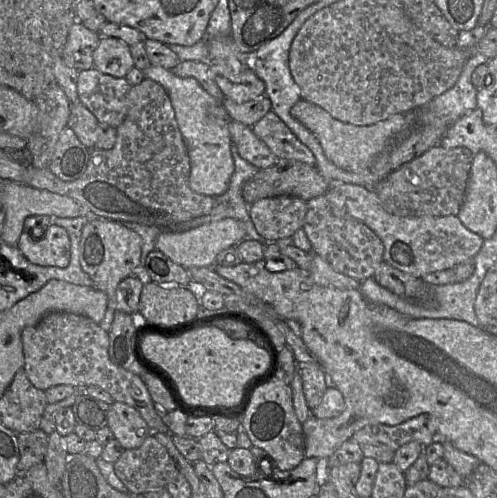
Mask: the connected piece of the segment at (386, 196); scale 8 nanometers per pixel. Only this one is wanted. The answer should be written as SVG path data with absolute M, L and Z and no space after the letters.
M438 144L391 171L373 189L383 207L397 216L457 215L465 200L474 156L466 147L446 149Z

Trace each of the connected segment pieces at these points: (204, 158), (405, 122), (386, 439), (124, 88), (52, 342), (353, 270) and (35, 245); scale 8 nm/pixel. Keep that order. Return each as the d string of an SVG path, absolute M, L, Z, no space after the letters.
M152 64L142 73L144 78L160 84L170 97L175 118L189 154L189 187L191 190L212 197L218 197L225 193L235 165L231 154L232 140L228 130L229 118L222 102L207 93L192 77L182 78L173 74L171 70Z
M301 99L293 105L290 114L316 136L326 157L334 165L343 170L361 173L370 167L382 150L415 126L418 111L394 114L372 125L355 125L335 119L320 106Z
M422 414L395 426L373 424L369 428L380 442L396 452L411 441L417 441L424 447L433 443L435 434L428 429L427 421L428 416Z
M95 67L78 72L79 101L102 125L116 128L133 105L133 86L125 78L115 78Z
M50 312L36 325L23 330L22 341L24 370L31 383L38 389L45 391L60 384L99 386L110 393L115 401L135 408L152 433L170 433L141 377L111 361L109 333L91 318L70 312Z
M325 195L307 202L303 229L312 244L313 252L321 256L337 272L358 281L372 278L383 262L384 246L376 233L364 223L333 214Z
M48 226L41 237L24 229L17 247L30 262L37 265L65 268L70 263L71 241L67 230L61 226Z

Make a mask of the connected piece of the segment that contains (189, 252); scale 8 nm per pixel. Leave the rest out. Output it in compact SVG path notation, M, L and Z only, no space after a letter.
M224 218L197 227L181 231L163 231L157 237L155 248L165 254L174 263L184 268L214 267L217 255L229 247L236 247L244 240L246 226L234 218Z

